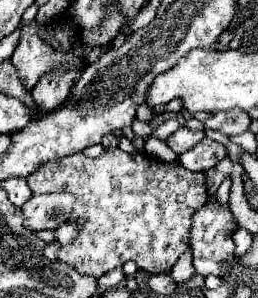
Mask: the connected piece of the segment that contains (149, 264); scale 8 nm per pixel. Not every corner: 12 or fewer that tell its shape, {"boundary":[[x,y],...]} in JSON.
{"boundary":[[104,149],[40,165],[76,197],[58,261],[96,279],[170,273],[208,201],[204,173]]}

